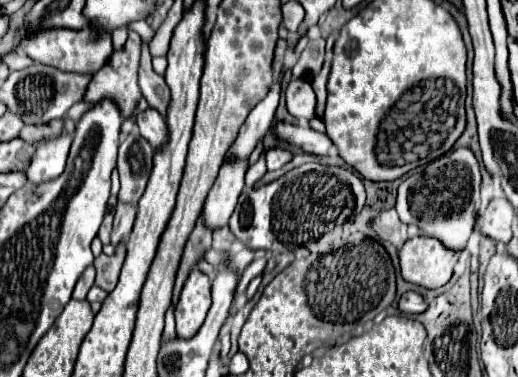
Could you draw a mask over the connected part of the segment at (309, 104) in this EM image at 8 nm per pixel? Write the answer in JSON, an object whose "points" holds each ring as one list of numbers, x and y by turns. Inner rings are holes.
{"points":[[291,79,285,91,285,99,289,113,299,121,307,121,315,117,315,93,307,81]]}

